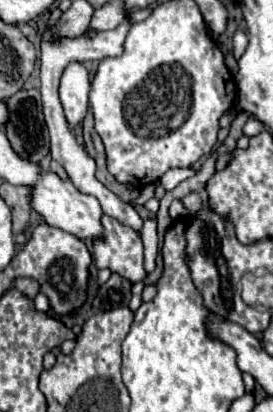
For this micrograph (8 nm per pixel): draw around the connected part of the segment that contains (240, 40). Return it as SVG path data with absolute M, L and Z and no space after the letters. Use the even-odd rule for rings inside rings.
M237 30L235 36L233 36L233 52L235 52L235 58L239 58L247 48L247 34L243 30Z

